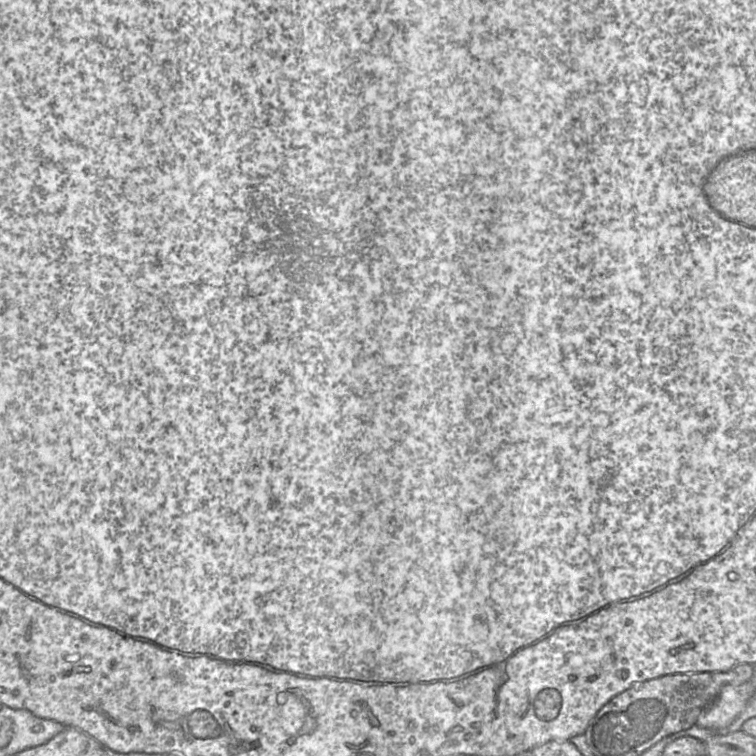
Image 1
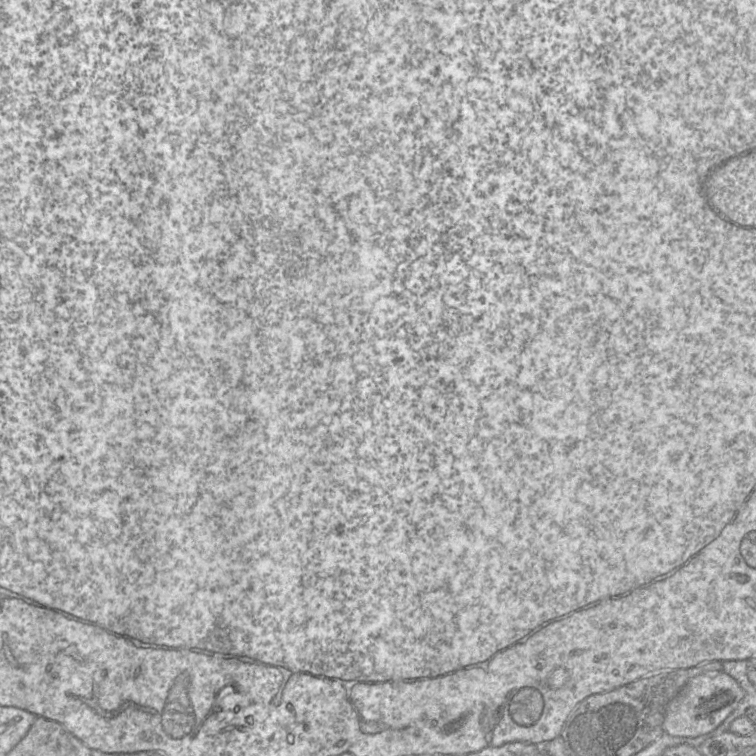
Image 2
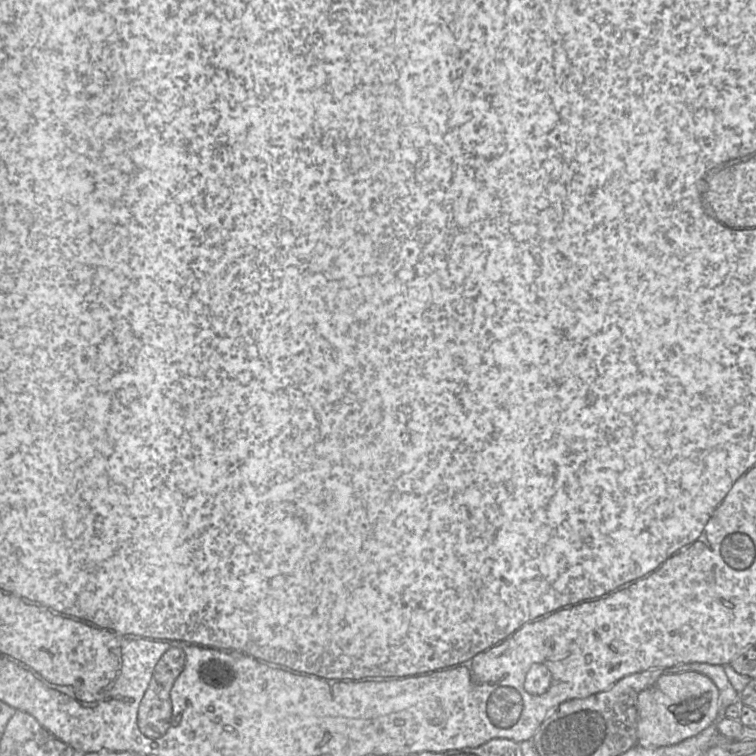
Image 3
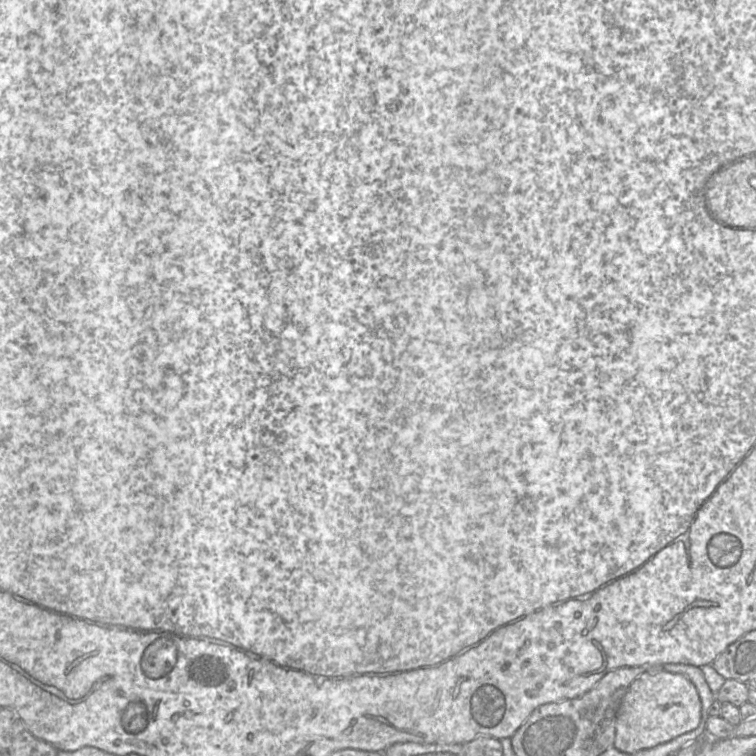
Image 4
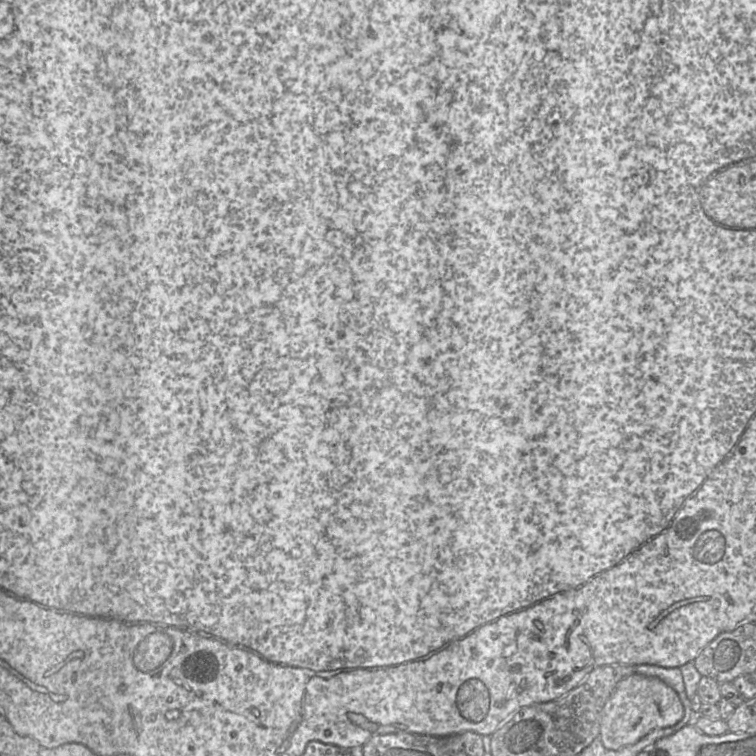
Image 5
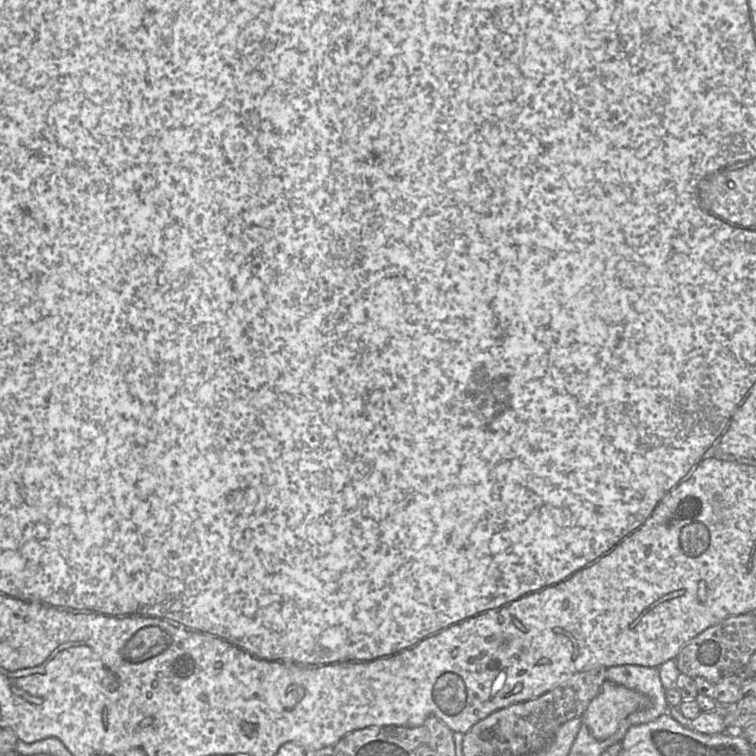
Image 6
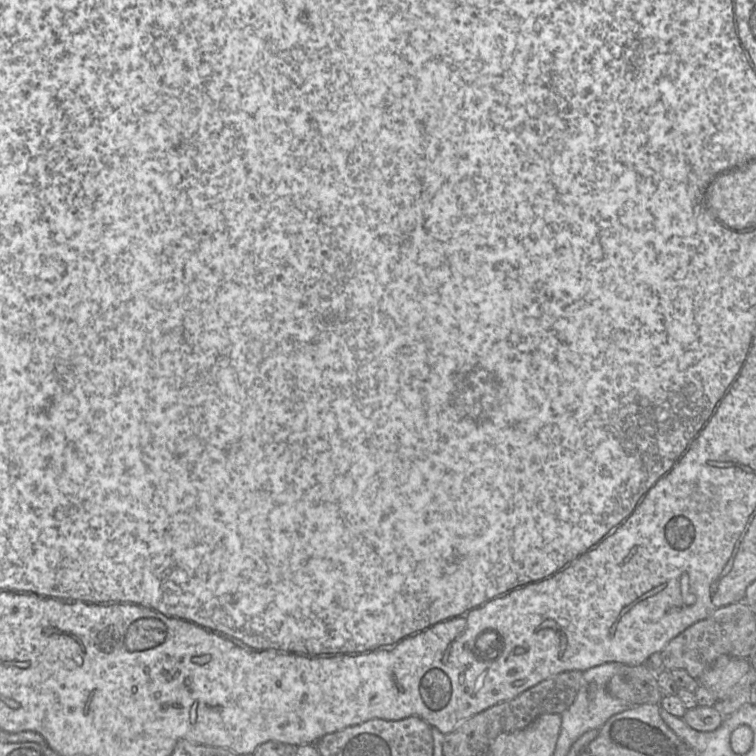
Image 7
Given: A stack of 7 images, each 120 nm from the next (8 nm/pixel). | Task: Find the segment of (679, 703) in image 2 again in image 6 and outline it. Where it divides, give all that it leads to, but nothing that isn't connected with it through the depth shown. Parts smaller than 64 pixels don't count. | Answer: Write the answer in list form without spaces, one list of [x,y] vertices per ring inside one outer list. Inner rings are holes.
[[[605,681],[583,715],[591,735],[604,741],[613,736],[620,724],[631,714],[649,706],[642,694],[609,681]]]

